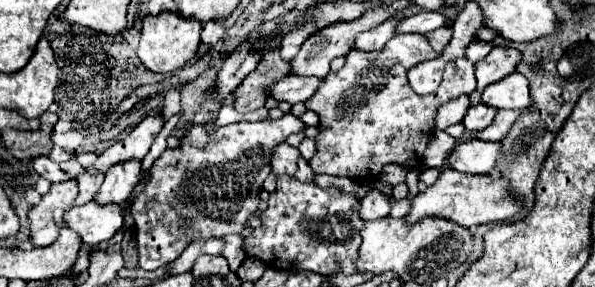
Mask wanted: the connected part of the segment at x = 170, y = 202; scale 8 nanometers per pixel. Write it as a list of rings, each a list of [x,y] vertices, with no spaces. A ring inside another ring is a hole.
[[[285,114],[281,120],[261,120],[261,122],[239,122],[223,126],[215,132],[205,132],[199,124],[195,124],[179,148],[167,148],[153,164],[149,172],[149,182],[135,198],[133,218],[135,218],[135,242],[139,254],[139,266],[143,270],[157,270],[169,262],[173,262],[187,244],[199,238],[223,238],[225,234],[239,234],[247,228],[247,220],[255,214],[259,206],[259,192],[263,190],[263,180],[269,176],[269,160],[271,150],[285,142],[285,138],[293,132],[303,132],[305,124],[293,116]],[[183,218],[191,218],[191,226],[187,230],[179,230],[179,222]]]

